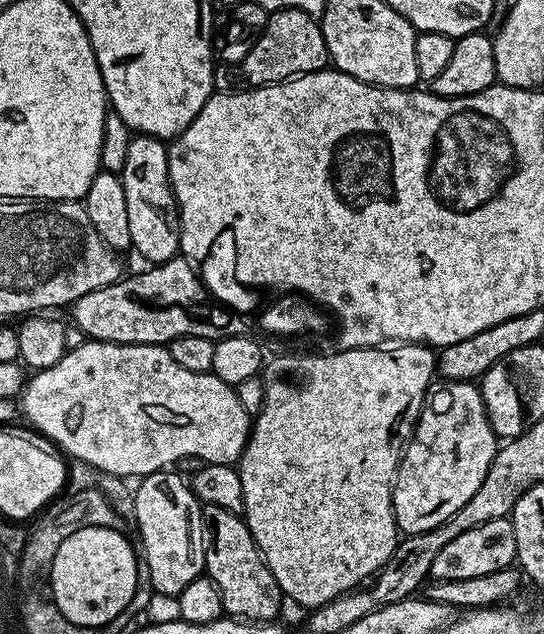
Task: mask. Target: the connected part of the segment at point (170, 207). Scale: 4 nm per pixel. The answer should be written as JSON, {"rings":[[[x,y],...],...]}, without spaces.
{"rings":[[[134,135],[127,146],[127,162],[120,172],[123,195],[127,198],[127,222],[131,229],[131,248],[150,265],[165,264],[178,255],[181,247],[181,221],[177,214],[177,199],[169,181],[169,150],[166,141],[154,136]]]}

